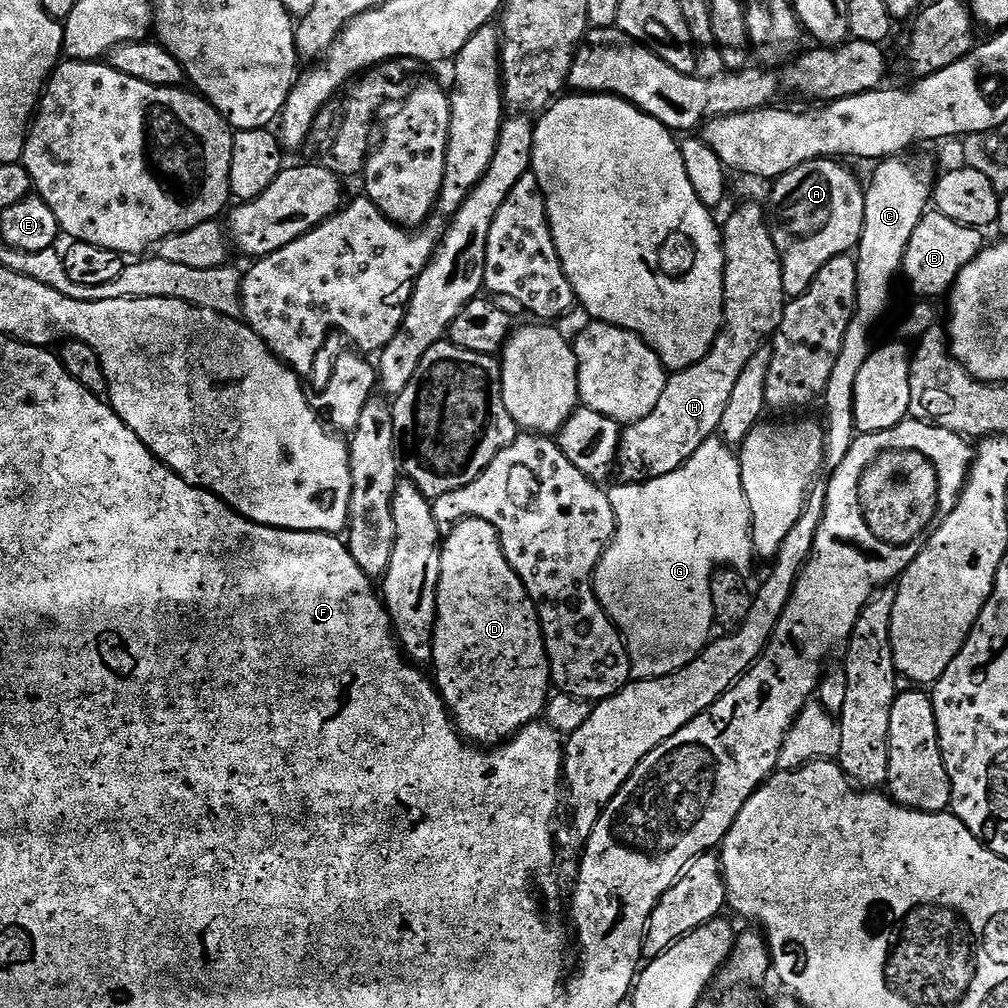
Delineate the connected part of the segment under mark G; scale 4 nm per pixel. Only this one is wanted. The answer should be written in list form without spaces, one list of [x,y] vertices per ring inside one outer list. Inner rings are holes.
[[[719,438],[707,440],[694,452],[684,465],[674,474],[666,474],[662,478],[647,480],[641,484],[617,483],[616,489],[608,492],[610,502],[614,506],[616,515],[616,537],[608,545],[607,550],[596,567],[596,573],[592,576],[592,585],[596,591],[596,597],[606,614],[615,622],[617,630],[623,636],[628,646],[628,657],[632,663],[632,675],[638,680],[653,680],[674,674],[681,666],[688,664],[700,655],[708,647],[713,639],[714,625],[716,624],[716,611],[712,605],[712,573],[721,566],[732,566],[737,562],[736,556],[744,556],[753,551],[752,546],[752,515],[746,498],[746,490],[742,490],[742,470],[740,469],[740,457],[729,445]]]

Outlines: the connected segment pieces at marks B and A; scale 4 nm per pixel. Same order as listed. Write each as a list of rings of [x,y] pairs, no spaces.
[[[929,210],[924,213],[918,230],[910,238],[910,246],[904,255],[903,279],[908,279],[908,288],[916,298],[943,297],[955,284],[956,279],[974,258],[986,247],[985,233],[978,228],[968,228],[965,224],[946,218],[946,214]]]
[[[836,158],[823,160],[811,160],[786,174],[771,185],[772,197],[766,203],[766,215],[768,228],[774,238],[774,246],[778,250],[778,258],[782,262],[782,286],[785,297],[801,296],[810,290],[810,282],[834,258],[851,253],[857,247],[862,238],[862,226],[866,214],[866,202],[864,194],[865,185],[850,169],[847,163]]]

